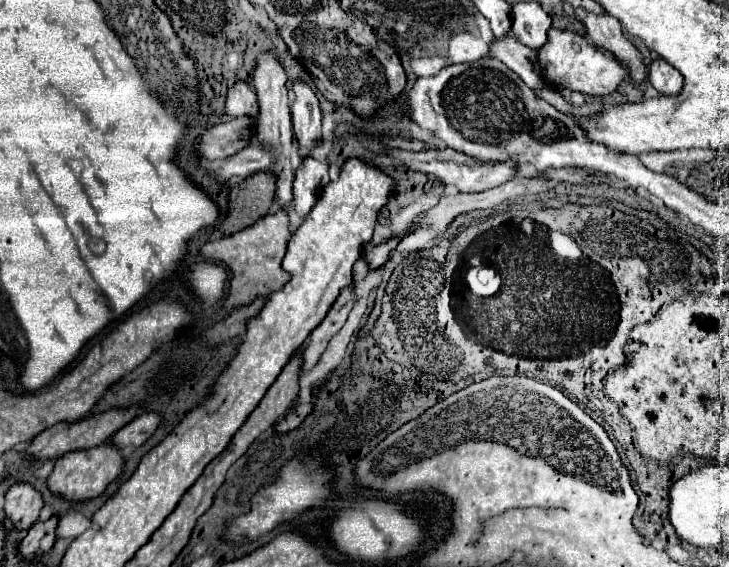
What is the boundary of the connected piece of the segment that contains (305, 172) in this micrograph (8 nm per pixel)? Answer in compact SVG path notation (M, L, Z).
M306 158L300 164L294 178L294 208L300 218L306 218L306 214L312 210L312 206L316 204L320 192L328 182L330 178L326 162Z

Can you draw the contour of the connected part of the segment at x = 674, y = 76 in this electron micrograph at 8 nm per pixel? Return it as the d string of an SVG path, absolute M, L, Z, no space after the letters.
M662 58L652 62L648 76L650 84L664 96L678 96L682 92L682 74Z

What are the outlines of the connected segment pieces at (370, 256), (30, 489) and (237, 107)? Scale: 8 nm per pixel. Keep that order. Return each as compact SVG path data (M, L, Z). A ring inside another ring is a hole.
M396 234L396 236L388 238L388 240L380 242L380 244L366 244L366 246L362 248L362 258L366 260L368 268L370 268L370 270L382 268L382 264L388 260L390 252L400 244L402 236L404 236L404 234Z
M28 482L14 484L6 494L4 512L14 522L16 528L28 530L40 516L42 494Z
M236 82L230 90L228 90L228 100L226 100L226 114L232 118L240 118L240 116L248 116L252 118L252 134L256 132L256 118L258 118L258 102L256 102L256 94L252 92L252 88L246 82Z

